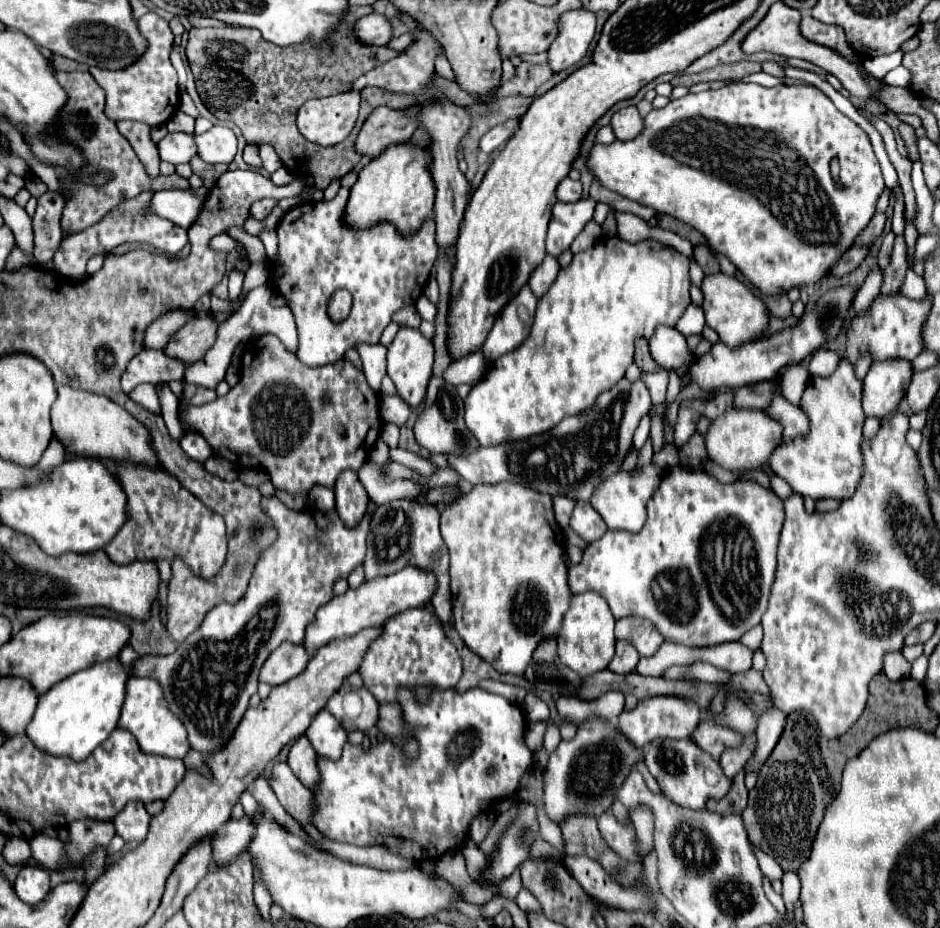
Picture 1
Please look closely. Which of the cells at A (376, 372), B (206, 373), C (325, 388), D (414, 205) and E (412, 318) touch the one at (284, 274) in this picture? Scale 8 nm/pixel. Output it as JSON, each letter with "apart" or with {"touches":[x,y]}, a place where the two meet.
{"A":{"touches":[367,343]},"B":{"touches":[295,326]},"C":{"touches":[318,366]},"D":{"touches":[379,222]},"E":{"touches":[401,308]}}

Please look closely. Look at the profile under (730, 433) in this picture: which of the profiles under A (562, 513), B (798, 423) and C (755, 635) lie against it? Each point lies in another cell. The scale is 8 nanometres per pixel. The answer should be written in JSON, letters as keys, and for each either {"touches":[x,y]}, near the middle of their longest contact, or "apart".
{"A":"apart","B":{"touches":[775,420]},"C":"apart"}

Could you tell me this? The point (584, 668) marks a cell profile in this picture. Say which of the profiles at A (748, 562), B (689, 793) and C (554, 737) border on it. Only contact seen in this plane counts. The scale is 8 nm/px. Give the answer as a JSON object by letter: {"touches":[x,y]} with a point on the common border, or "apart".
{"A":{"touches":[601,596]},"B":"apart","C":"apart"}

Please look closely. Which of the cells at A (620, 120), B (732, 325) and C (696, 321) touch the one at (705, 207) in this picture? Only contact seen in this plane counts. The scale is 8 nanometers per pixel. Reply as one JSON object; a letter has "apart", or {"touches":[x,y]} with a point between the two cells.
{"A":{"touches":[635,137]},"B":{"touches":[753,288]},"C":"apart"}

